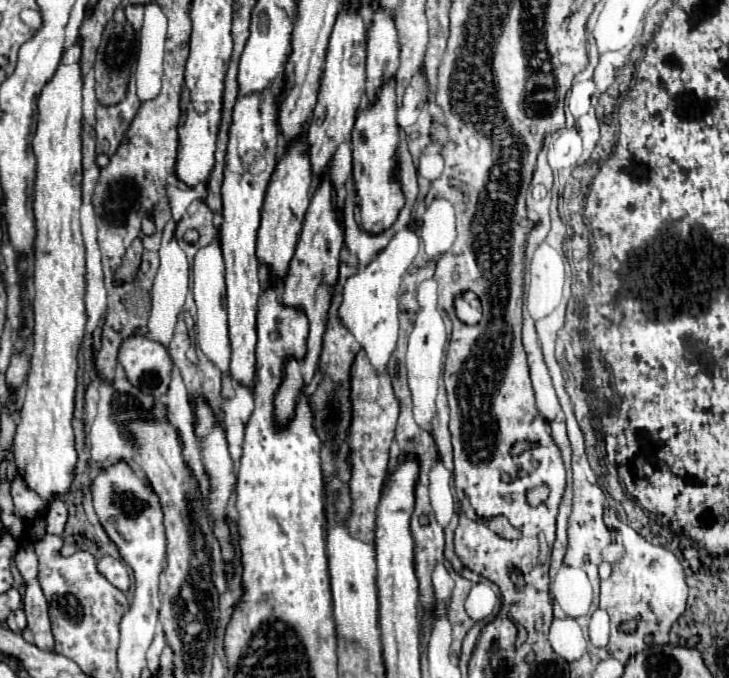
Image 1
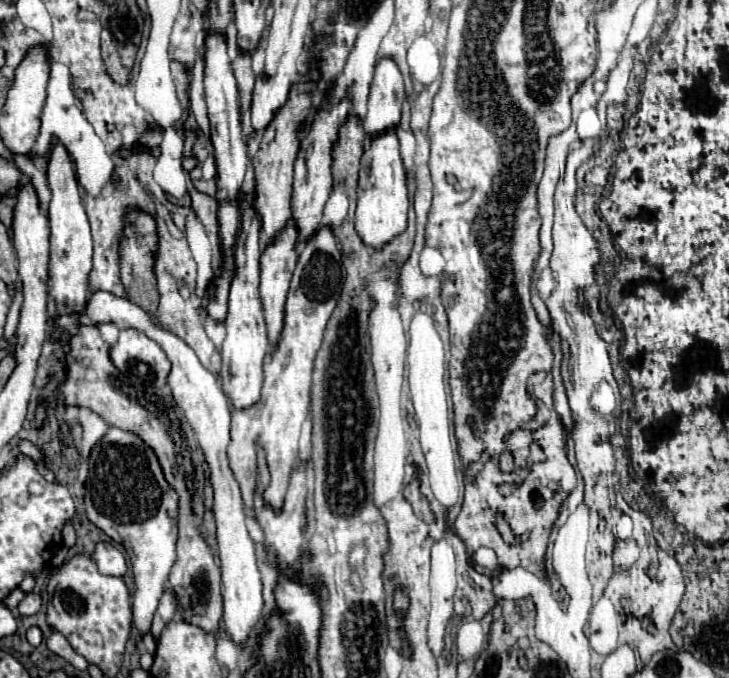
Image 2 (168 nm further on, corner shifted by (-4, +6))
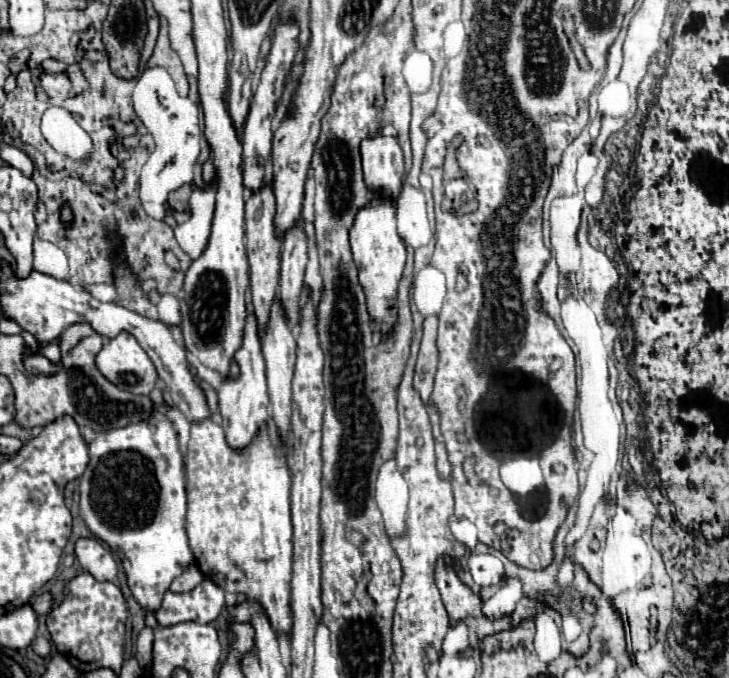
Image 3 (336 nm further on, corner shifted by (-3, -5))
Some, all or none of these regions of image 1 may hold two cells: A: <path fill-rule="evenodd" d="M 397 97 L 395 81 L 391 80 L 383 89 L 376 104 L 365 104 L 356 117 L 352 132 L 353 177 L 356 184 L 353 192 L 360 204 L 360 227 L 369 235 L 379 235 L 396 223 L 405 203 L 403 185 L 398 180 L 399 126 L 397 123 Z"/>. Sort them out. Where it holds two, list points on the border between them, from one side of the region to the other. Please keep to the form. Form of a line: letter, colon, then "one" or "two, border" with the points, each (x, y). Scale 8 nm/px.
A: one

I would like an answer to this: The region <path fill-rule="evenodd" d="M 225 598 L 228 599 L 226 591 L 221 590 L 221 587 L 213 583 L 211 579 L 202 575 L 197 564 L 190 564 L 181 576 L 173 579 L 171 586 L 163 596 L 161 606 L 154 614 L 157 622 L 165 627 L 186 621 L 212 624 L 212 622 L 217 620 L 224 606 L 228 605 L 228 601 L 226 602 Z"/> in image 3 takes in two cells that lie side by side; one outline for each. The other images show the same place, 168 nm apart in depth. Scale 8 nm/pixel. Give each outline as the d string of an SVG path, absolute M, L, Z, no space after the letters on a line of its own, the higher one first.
M190 564L181 576L173 579L168 590L172 591L172 593L187 593L195 589L195 587L203 581L203 577L204 575L202 575L201 570L198 569L197 564Z
M204 576L203 581L187 593L172 593L167 590L161 606L154 614L157 622L165 627L186 621L212 624L224 606L228 605L225 598L228 599L226 591Z

